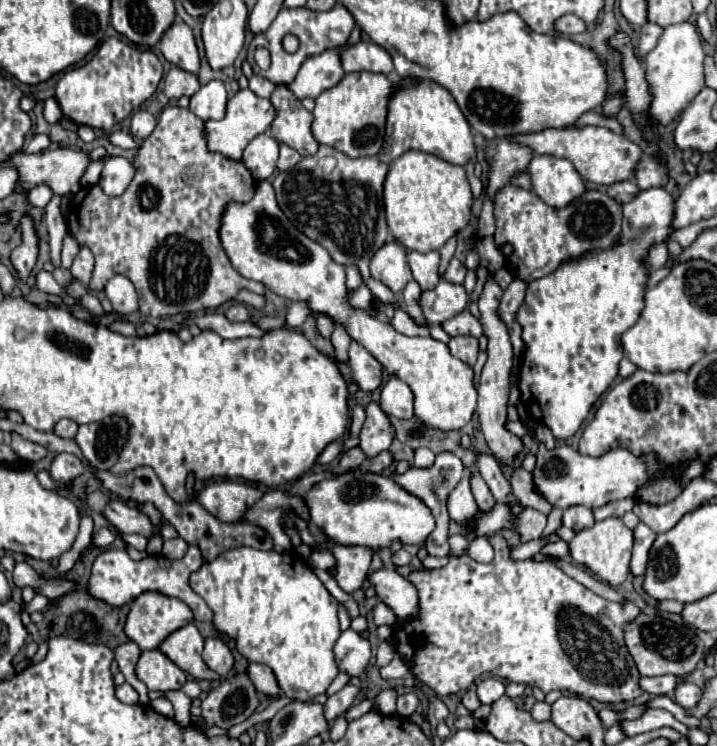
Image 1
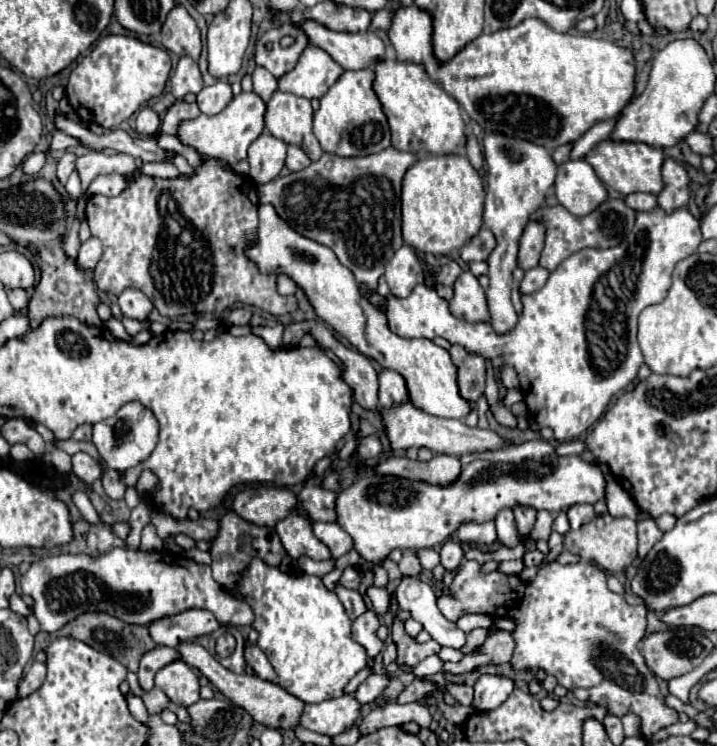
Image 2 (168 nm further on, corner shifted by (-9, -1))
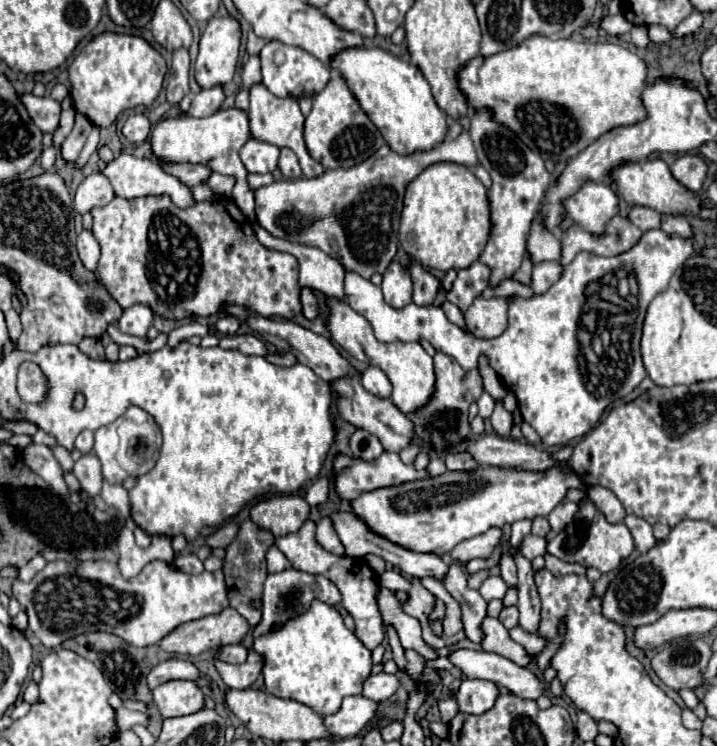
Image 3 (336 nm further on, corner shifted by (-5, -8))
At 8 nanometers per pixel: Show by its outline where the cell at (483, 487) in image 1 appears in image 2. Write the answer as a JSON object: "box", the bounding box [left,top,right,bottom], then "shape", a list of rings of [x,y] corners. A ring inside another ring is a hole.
{"box":[495,509,519,547],"shape":[[[503,509],[503,511],[495,517],[495,525],[497,525],[499,541],[501,541],[505,547],[515,547],[515,545],[519,543],[517,527],[515,527],[515,519],[513,519],[513,511],[511,511],[511,509]]]}

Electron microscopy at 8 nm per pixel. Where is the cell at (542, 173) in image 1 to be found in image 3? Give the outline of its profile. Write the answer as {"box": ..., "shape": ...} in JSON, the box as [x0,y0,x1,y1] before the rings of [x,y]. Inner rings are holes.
{"box":[563,180,619,234],"shape":[[[591,180],[563,200],[565,214],[591,234],[603,232],[605,224],[617,214],[617,204],[619,200],[607,184]]]}

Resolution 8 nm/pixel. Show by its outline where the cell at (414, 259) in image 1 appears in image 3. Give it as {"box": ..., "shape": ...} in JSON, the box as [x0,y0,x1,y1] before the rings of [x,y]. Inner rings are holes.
{"box":[441,300,465,328],"shape":[[[445,300],[445,302],[441,304],[441,308],[443,308],[443,312],[447,314],[447,318],[449,318],[453,324],[457,324],[457,326],[465,328],[465,322],[463,322],[463,314],[461,314],[461,310],[459,310],[457,306],[453,306],[449,300]]]}

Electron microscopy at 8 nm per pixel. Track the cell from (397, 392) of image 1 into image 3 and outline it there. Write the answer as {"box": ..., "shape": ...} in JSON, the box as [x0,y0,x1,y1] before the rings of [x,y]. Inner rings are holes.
{"box":[361,366,393,398],"shape":[[[369,366],[363,374],[361,374],[361,384],[367,392],[371,392],[373,396],[379,398],[391,398],[393,386],[389,384],[389,378],[385,376],[385,372],[381,372],[379,368]]]}

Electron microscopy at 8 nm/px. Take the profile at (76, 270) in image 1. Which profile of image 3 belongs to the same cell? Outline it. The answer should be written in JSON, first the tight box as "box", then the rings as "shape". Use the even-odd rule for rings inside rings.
{"box":[77,230,99,270],"shape":[[[83,230],[77,236],[77,252],[79,252],[79,258],[85,264],[85,268],[89,268],[89,270],[97,268],[97,262],[99,262],[99,244],[93,238],[91,232]]]}

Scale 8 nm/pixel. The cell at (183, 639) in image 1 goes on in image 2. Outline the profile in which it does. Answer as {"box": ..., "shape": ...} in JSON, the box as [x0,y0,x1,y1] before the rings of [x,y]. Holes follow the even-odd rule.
{"box":[177,643,305,729],"shape":[[[181,643],[177,649],[179,649],[179,653],[181,653],[181,657],[187,665],[199,669],[233,705],[245,709],[255,723],[261,723],[261,725],[271,727],[271,729],[295,729],[299,725],[305,703],[301,699],[297,699],[295,695],[287,693],[285,689],[281,689],[277,683],[263,681],[257,675],[247,675],[247,673],[235,675],[235,673],[231,673],[215,657],[211,657],[207,649],[203,649],[197,643]]]}

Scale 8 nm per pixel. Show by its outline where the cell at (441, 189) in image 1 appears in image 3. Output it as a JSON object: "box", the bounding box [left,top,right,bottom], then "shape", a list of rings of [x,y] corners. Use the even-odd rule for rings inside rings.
{"box":[399,162,489,270],"shape":[[[437,162],[425,168],[407,184],[399,244],[425,268],[461,270],[479,260],[489,238],[489,202],[487,188],[475,174],[455,162]]]}

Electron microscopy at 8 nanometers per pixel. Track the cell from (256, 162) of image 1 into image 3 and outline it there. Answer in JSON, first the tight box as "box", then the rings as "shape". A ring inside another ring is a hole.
{"box":[241,138,279,174],"shape":[[[251,138],[241,148],[241,162],[245,164],[247,172],[257,172],[257,174],[273,172],[277,168],[277,160],[279,160],[279,148],[269,142]]]}

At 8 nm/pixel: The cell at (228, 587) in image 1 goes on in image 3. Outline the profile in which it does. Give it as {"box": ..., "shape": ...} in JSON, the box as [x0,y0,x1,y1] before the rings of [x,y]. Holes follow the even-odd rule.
{"box":[253,600,373,716],"shape":[[[313,600],[307,612],[257,638],[253,648],[263,656],[267,692],[297,700],[313,708],[319,716],[335,714],[345,696],[361,694],[363,682],[373,666],[371,652],[343,624],[341,614],[321,600]]]}

